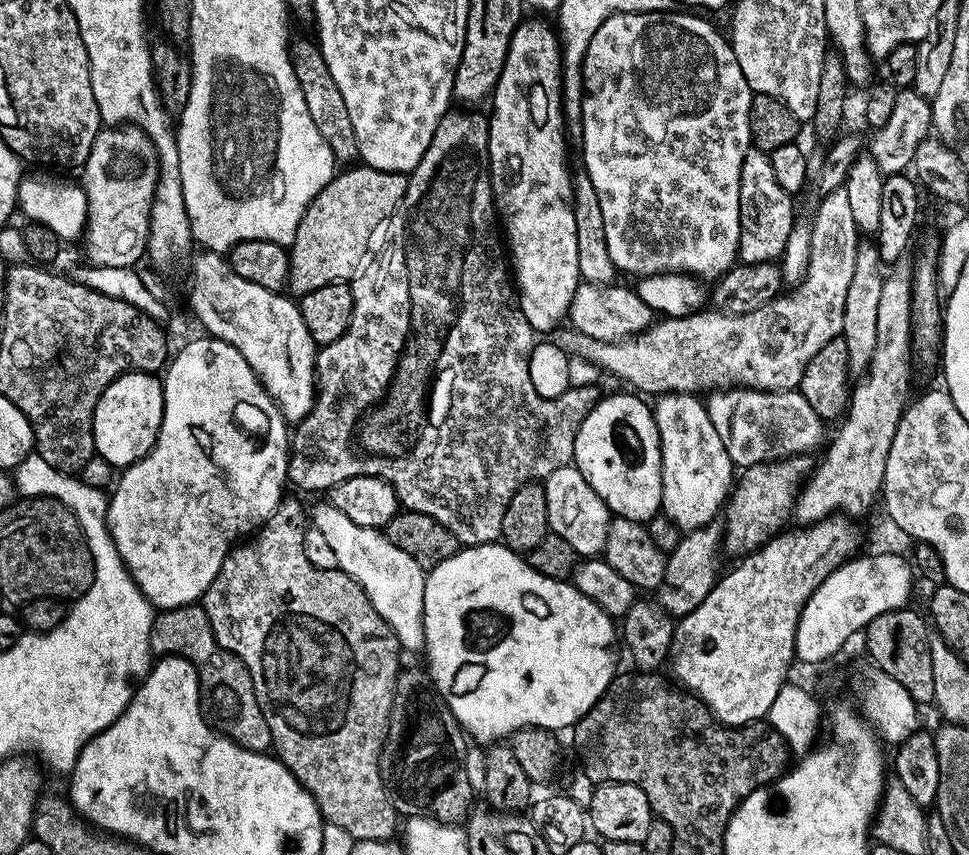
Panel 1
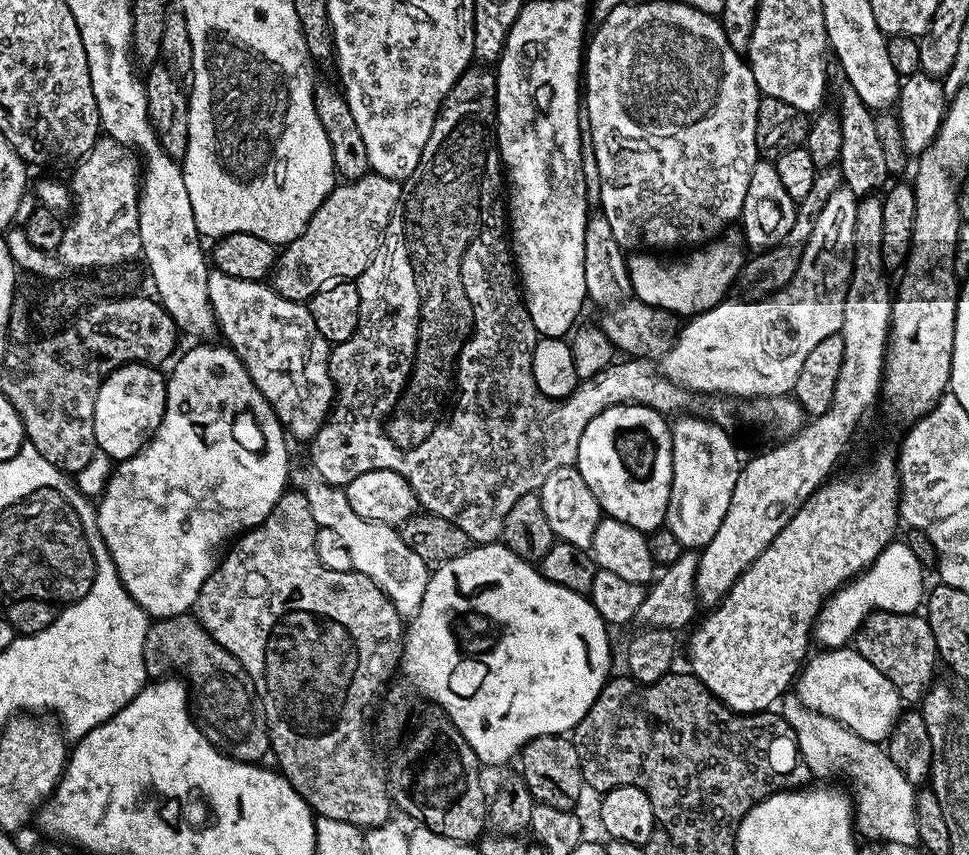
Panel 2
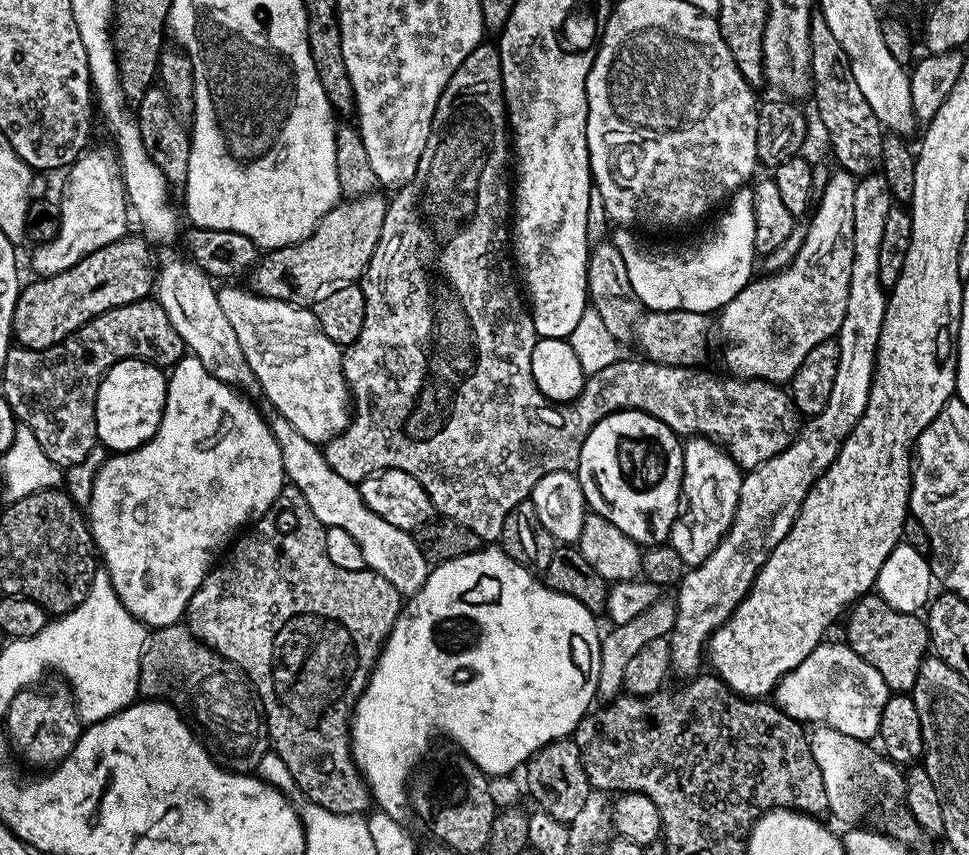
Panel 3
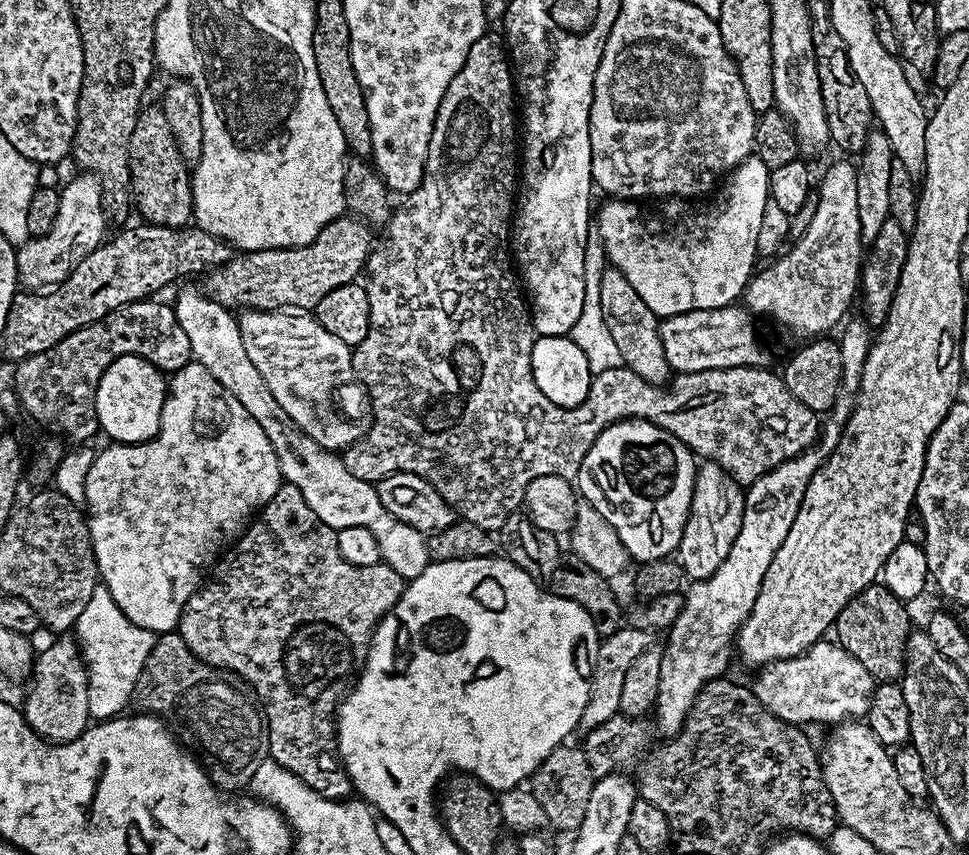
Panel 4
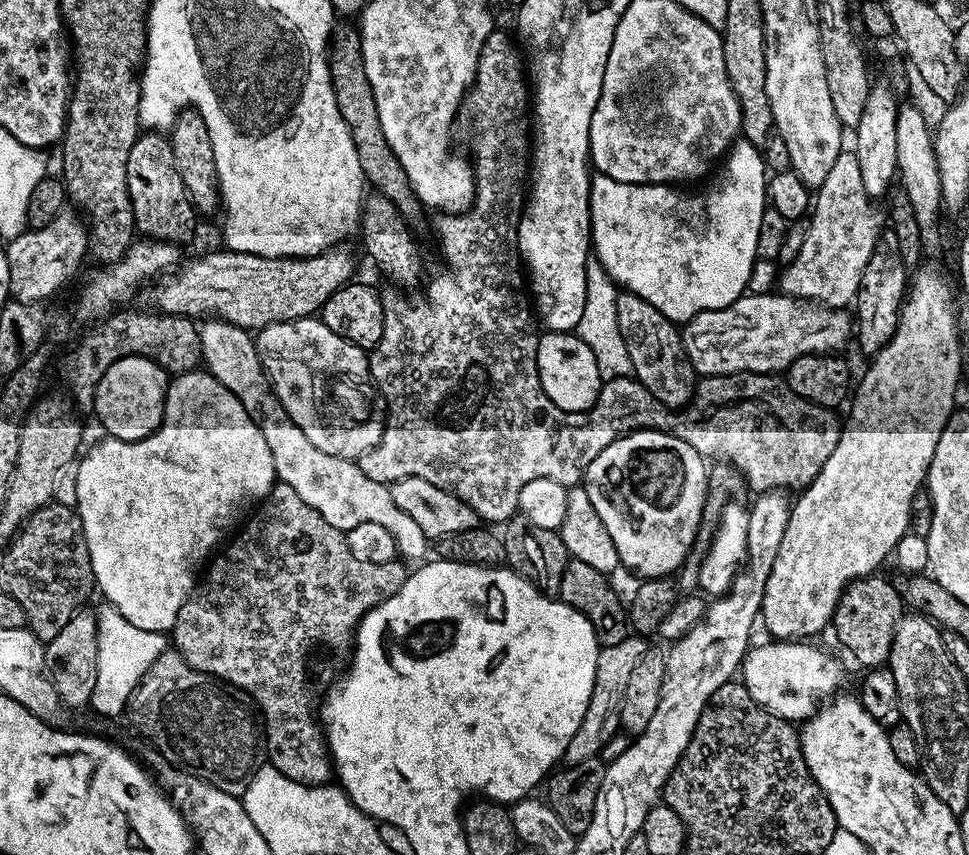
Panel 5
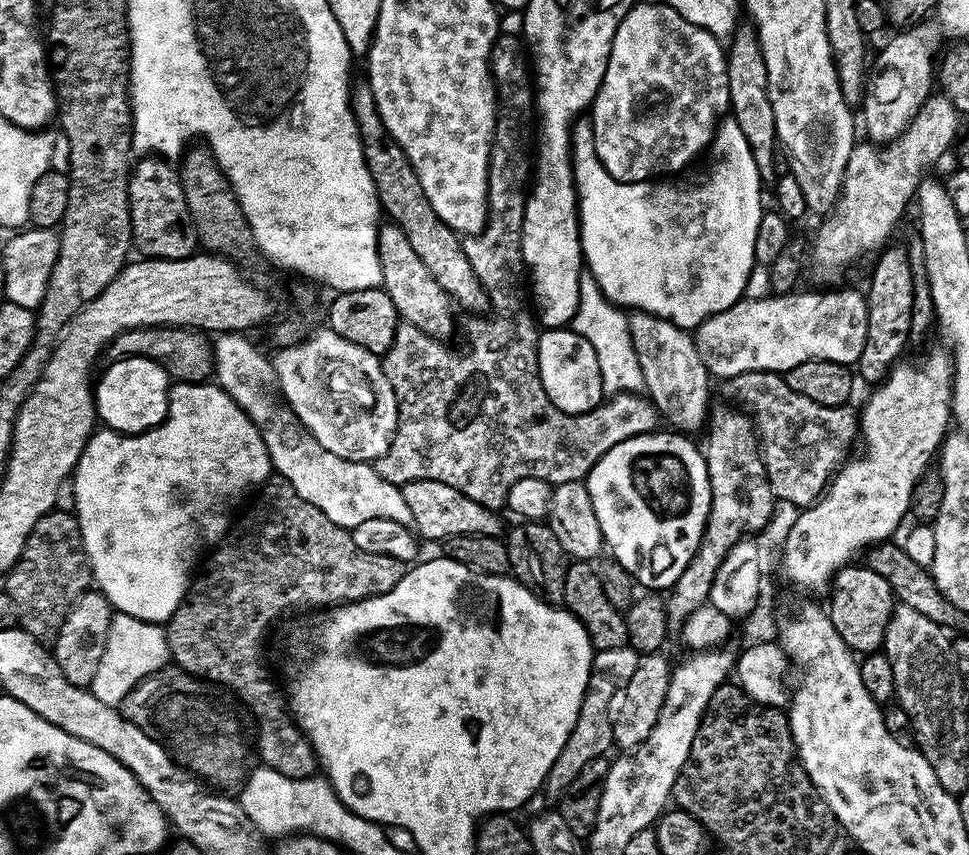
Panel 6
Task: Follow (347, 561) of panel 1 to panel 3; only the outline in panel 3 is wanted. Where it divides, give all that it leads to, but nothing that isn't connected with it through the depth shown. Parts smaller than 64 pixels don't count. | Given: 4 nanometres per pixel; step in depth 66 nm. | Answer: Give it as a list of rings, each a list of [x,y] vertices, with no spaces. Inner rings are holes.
[[[272,414],[267,417],[267,421],[282,450],[284,475],[294,487],[302,490],[306,502],[310,502],[310,510],[314,510],[317,518],[328,528],[346,530],[346,534],[350,534],[354,538],[354,542],[358,542],[365,565],[371,571],[382,574],[382,578],[386,578],[386,582],[390,582],[390,586],[394,586],[394,590],[398,590],[401,597],[410,598],[415,594],[426,582],[430,571],[428,559],[422,554],[420,547],[416,545],[415,535],[411,531],[404,531],[397,526],[392,526],[389,522],[383,521],[373,510],[368,509],[359,487],[353,481],[342,478],[342,474],[334,474],[334,470],[330,470],[330,466],[326,462],[323,451],[306,438],[302,438],[302,434],[298,434],[298,430],[294,430],[294,426],[290,426],[290,422],[286,422],[286,418]]]

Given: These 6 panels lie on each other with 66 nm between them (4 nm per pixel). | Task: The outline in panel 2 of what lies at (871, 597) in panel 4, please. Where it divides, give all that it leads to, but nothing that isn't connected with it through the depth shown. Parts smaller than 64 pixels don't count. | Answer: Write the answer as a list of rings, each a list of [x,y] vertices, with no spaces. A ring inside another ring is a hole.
[[[872,612],[862,622],[854,637],[856,651],[874,666],[882,670],[886,678],[898,690],[901,701],[908,706],[916,706],[923,701],[934,683],[932,675],[936,672],[938,657],[934,634],[923,615],[910,612]]]

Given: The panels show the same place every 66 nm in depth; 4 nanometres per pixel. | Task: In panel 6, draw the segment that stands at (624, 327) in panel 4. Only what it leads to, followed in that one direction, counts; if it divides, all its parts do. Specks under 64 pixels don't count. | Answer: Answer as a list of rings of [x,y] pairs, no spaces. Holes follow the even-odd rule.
[[[639,310],[629,315],[628,326],[634,354],[638,354],[638,366],[642,366],[644,392],[656,405],[656,411],[681,433],[692,434],[695,428],[703,429],[710,416],[710,373],[698,354],[695,339],[674,322]]]

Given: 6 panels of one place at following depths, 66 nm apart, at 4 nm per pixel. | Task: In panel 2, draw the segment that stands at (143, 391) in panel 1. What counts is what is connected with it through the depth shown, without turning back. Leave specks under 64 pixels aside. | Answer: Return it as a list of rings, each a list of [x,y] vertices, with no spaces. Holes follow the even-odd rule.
[[[124,364],[102,382],[98,402],[94,402],[94,434],[97,449],[105,451],[113,462],[130,459],[158,430],[168,397],[166,376],[160,372],[156,366]]]

